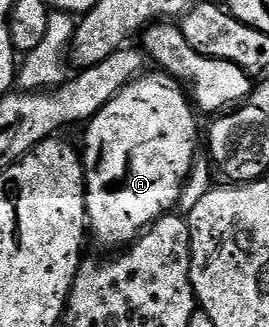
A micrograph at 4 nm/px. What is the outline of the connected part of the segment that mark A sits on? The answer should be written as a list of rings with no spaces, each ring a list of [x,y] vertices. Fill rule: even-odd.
[[[144,72],[86,123],[81,145],[83,179],[87,182],[87,224],[90,237],[103,246],[126,248],[153,222],[178,207],[183,187],[197,161],[197,111],[184,87],[166,72]]]

